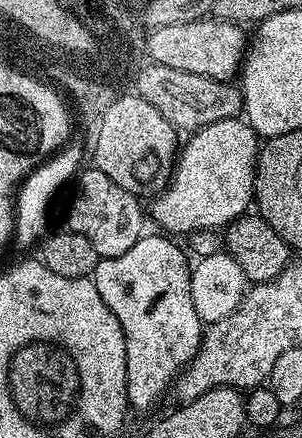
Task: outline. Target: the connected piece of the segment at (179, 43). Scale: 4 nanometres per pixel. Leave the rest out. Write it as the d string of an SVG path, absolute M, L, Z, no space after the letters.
M209 16L200 19L199 22L187 22L186 24L169 24L166 27L151 31L146 39L148 58L158 64L166 64L166 68L178 68L182 72L194 72L198 76L213 78L219 82L227 82L237 77L241 69L246 53L246 34L244 38L243 25L235 21L223 22L221 18Z

